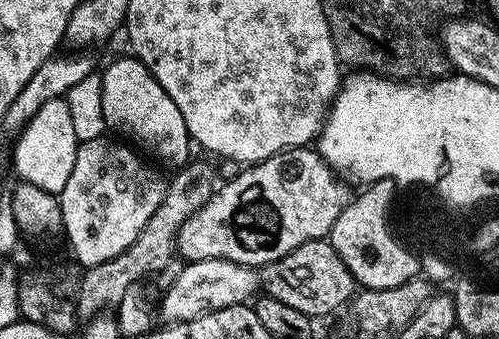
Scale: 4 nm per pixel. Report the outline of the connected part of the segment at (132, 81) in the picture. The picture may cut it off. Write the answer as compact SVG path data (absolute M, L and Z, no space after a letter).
M127 56L110 62L108 70L102 73L100 81L105 126L111 132L113 129L114 132L121 133L125 142L131 143L149 158L157 157L168 165L176 165L175 167L189 164L190 138L186 131L186 119L182 119L182 111L178 111L178 103L174 103L174 99L162 91L158 79L154 79L144 64L136 60L135 56Z

